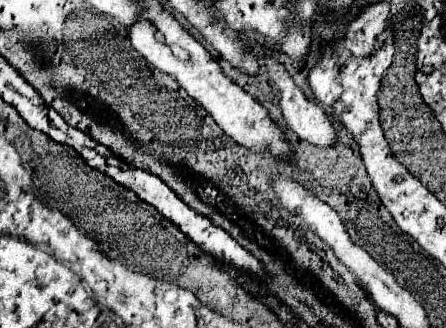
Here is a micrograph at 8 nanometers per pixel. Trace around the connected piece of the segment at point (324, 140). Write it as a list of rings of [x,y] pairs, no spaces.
[[[266,56],[266,58],[264,58],[264,66],[266,66],[266,70],[268,70],[268,76],[270,76],[272,84],[278,88],[280,110],[282,110],[282,116],[284,116],[288,128],[290,128],[292,132],[296,132],[302,140],[308,140],[308,142],[312,142],[312,144],[316,144],[316,146],[326,148],[326,146],[336,144],[336,132],[334,132],[334,128],[332,128],[332,124],[330,124],[326,112],[324,112],[318,104],[306,100],[306,96],[304,96],[302,90],[294,84],[294,80],[290,78],[290,74],[284,70],[284,66],[282,66],[280,62],[276,62],[272,56]]]

